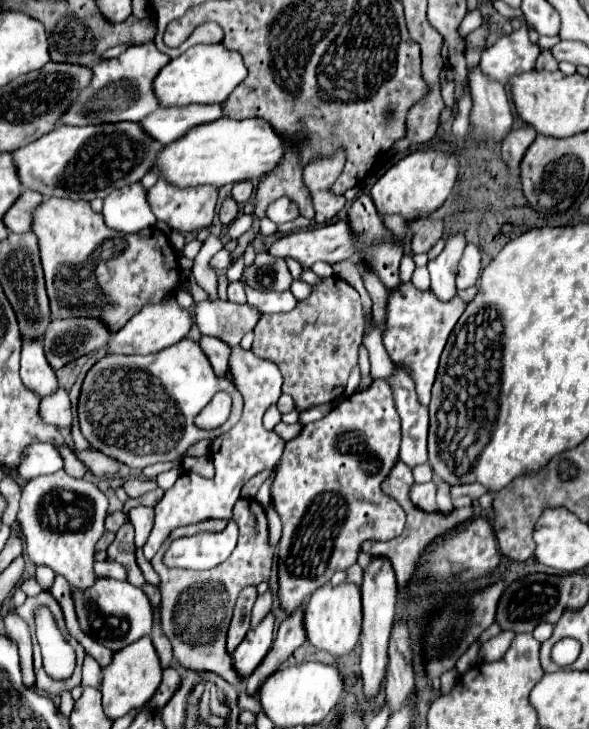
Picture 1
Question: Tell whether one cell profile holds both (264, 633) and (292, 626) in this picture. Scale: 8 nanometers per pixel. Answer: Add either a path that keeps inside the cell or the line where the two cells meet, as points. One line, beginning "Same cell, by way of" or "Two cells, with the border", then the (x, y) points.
Two cells, with the border (245, 683), (256, 671), (256, 668), (260, 666), (265, 655), (271, 650), (276, 631)

